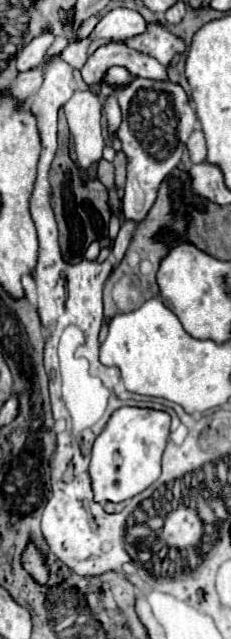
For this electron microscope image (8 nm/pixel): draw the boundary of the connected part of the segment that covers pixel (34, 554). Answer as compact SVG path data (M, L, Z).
M29 541L27 547L23 549L23 553L21 553L21 565L33 577L35 583L47 585L49 575L51 575L49 563L47 563L47 555L33 541Z

